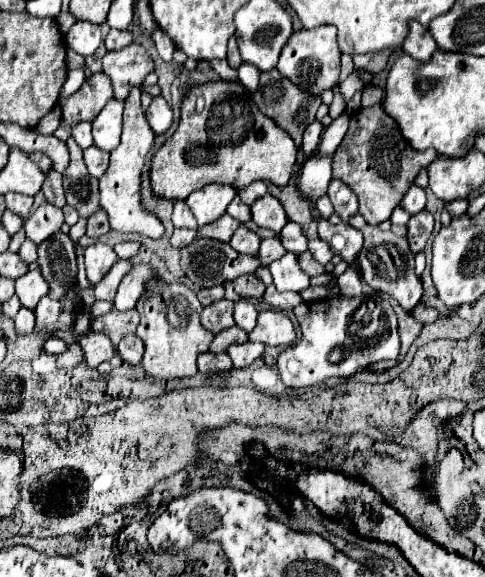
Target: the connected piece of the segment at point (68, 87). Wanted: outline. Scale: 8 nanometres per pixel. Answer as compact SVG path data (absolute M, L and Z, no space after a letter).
M80 68L80 70L72 70L72 72L68 72L66 82L64 82L62 90L60 90L58 106L62 106L62 100L66 100L72 92L76 92L76 90L82 86L82 82L84 82L84 80L86 80L86 78L84 78L84 70L82 70L82 68Z

